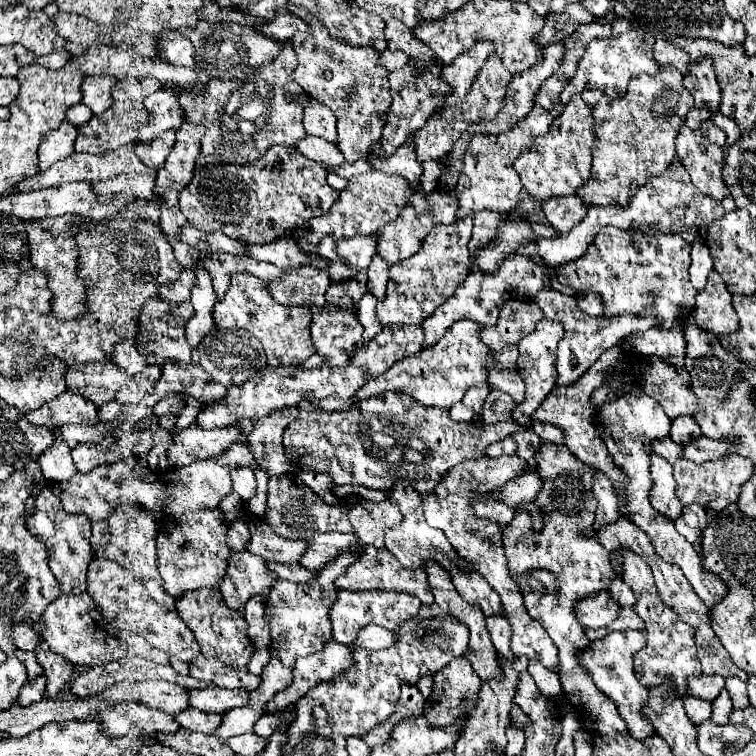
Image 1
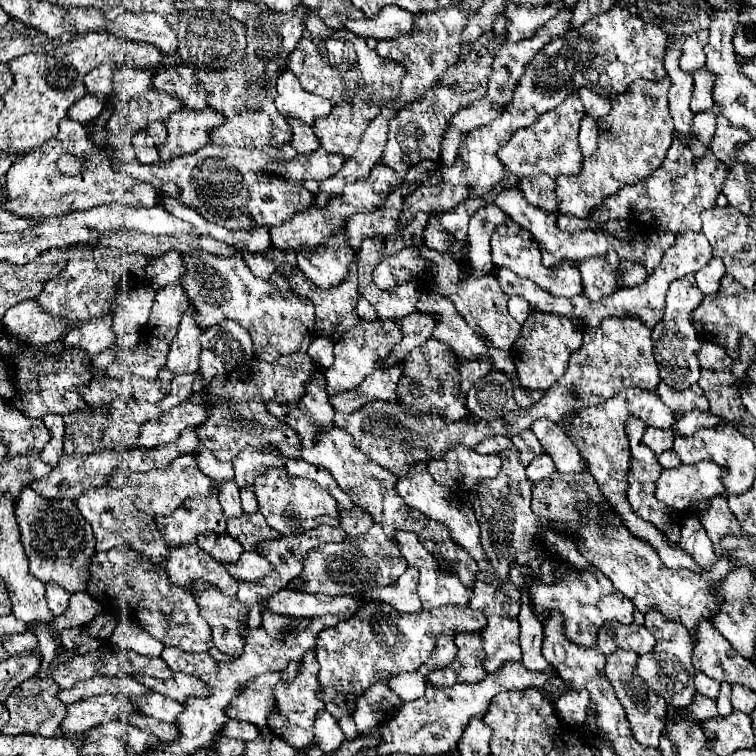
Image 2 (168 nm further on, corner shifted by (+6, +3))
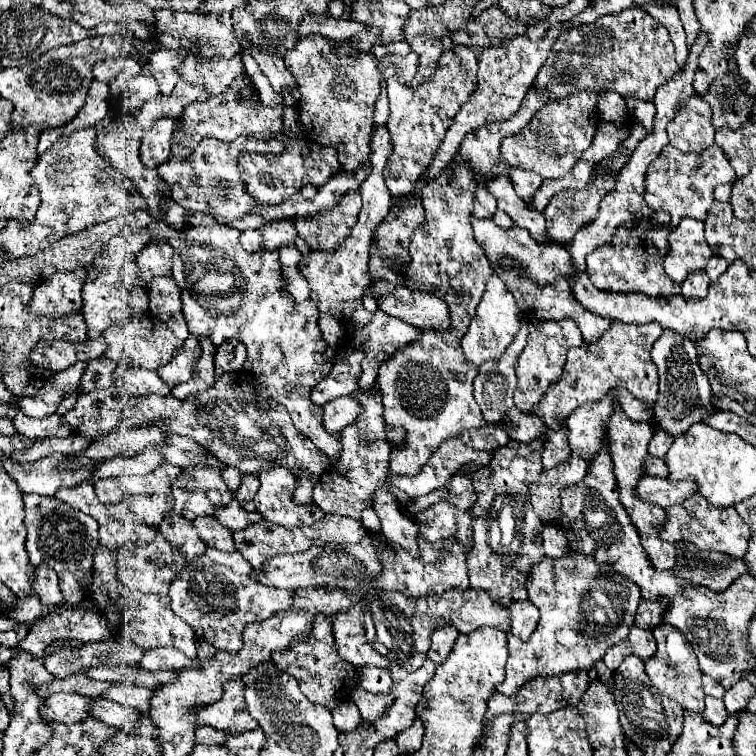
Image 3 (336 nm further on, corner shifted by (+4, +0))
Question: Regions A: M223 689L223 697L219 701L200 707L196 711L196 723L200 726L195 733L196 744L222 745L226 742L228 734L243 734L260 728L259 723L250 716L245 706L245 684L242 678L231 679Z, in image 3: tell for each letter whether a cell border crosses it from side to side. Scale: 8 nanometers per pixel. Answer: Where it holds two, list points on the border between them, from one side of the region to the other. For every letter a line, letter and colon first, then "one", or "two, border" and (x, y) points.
A: two, border (200, 726), (207, 724), (228, 733)

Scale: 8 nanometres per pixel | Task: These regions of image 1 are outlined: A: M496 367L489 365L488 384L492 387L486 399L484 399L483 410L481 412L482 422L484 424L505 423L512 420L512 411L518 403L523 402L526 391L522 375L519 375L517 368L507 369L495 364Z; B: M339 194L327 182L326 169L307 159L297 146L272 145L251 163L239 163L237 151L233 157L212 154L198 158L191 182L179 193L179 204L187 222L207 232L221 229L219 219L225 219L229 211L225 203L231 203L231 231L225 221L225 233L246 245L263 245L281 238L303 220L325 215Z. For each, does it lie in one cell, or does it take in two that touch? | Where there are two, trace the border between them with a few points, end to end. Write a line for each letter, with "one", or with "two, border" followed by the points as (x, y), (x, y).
A: two, border (492, 388), (506, 392), (516, 403)
B: one

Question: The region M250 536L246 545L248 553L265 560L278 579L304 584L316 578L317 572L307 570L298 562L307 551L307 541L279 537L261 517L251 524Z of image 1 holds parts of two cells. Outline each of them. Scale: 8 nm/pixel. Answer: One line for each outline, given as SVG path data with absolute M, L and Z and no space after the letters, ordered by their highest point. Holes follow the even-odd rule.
M259 517L254 524L251 524L250 536L251 539L248 540L246 545L248 553L257 555L260 559L265 560L265 562L298 563L298 561L301 560L301 557L303 557L304 552L307 551L307 541L279 537L279 535L276 535L261 517Z
M266 562L267 568L275 571L278 579L291 581L291 583L309 583L316 578L317 572L307 570L307 567L300 566L300 563L277 563Z

